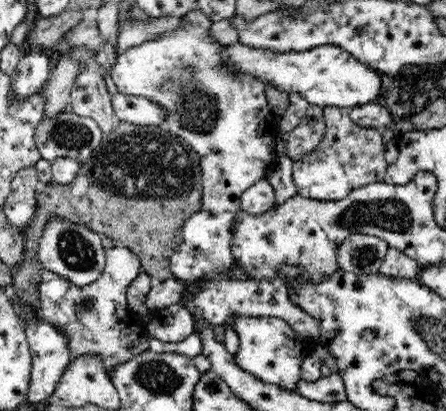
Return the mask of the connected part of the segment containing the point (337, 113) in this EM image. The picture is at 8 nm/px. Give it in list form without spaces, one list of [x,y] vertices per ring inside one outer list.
[[[332,107],[328,109],[326,130],[317,149],[305,157],[301,157],[301,161],[293,161],[292,176],[297,194],[300,196],[319,201],[339,201],[347,197],[354,189],[371,183],[384,182],[388,164],[385,162],[383,154],[387,143],[382,138],[381,130],[355,124],[350,119],[350,112],[351,108]]]

